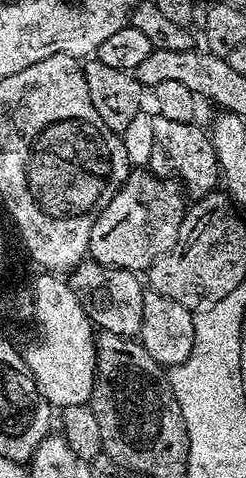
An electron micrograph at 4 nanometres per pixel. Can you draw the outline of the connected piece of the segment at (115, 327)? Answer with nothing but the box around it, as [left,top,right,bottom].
[67,258,146,337]

